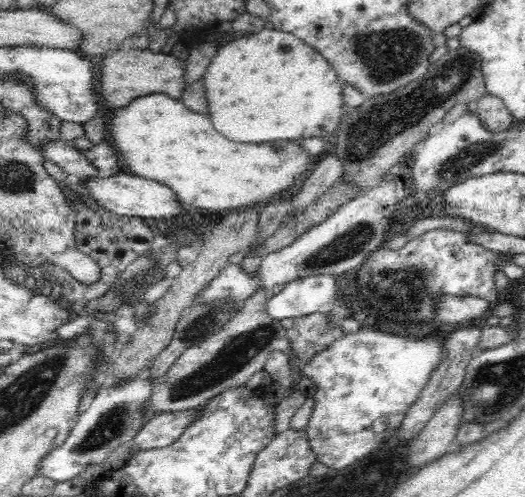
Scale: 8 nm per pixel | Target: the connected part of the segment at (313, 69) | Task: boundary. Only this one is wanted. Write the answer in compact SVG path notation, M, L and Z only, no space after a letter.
M264 29L225 42L210 60L202 82L211 125L233 142L322 137L333 132L341 120L341 83L327 59L293 34L279 30Z

